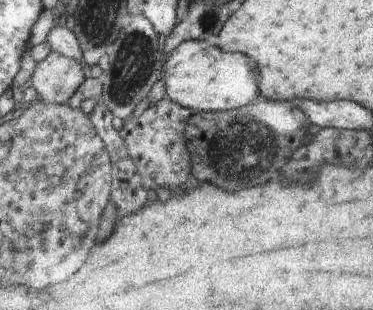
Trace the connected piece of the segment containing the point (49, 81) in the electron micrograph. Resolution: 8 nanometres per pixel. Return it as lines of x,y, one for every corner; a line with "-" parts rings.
64,53
52,54
36,67
33,84
40,99
67,104
89,77
88,66

